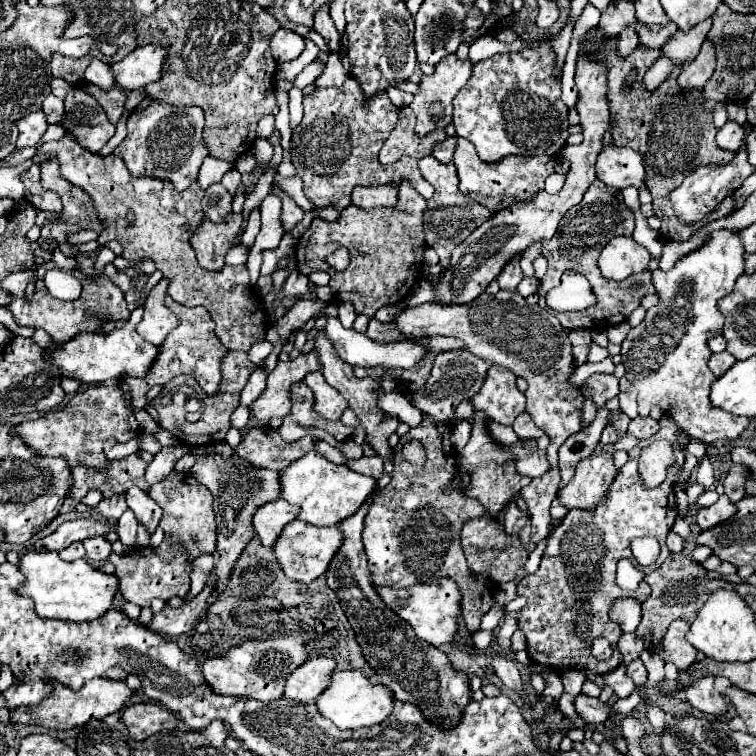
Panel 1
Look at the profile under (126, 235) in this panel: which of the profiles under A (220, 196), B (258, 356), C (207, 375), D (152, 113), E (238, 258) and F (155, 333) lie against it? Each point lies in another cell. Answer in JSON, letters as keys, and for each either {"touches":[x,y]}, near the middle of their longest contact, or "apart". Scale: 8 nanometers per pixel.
{"A":{"touches":[201,205]},"B":{"touches":[252,344]},"C":{"touches":[210,317]},"D":{"touches":[151,176]},"E":{"touches":[234,265]},"F":{"touches":[167,283]}}

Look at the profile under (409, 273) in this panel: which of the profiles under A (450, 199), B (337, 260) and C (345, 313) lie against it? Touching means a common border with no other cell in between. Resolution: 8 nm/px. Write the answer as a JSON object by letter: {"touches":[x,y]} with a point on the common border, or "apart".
{"A":{"touches":[423,225]},"B":{"touches":[334,250]},"C":{"touches":[352,305]}}

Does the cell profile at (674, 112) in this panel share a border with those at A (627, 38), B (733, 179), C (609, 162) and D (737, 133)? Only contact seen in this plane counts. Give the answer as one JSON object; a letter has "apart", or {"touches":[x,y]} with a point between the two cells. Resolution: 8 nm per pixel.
{"A":{"touches":[617,51]},"B":{"touches":[688,175]},"C":{"touches":[638,153]},"D":{"touches":[720,146]}}

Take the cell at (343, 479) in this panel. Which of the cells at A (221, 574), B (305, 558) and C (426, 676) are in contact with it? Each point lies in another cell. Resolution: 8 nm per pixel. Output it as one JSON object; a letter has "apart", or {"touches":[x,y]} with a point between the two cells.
{"A":{"touches":[279,484]},"B":{"touches":[315,525]},"C":{"touches":[352,514]}}

